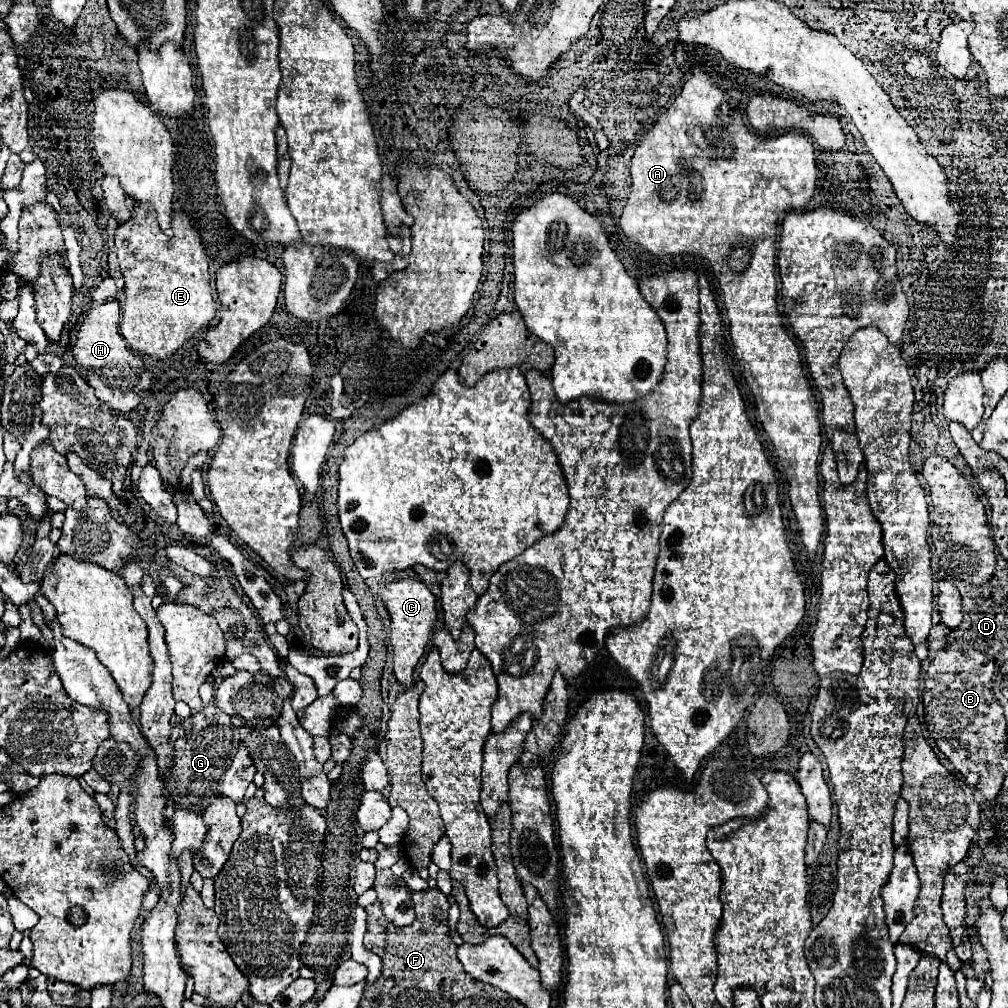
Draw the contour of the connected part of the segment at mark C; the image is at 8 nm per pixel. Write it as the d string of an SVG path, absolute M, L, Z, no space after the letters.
M413 578L389 582L381 588L381 598L391 614L391 646L393 646L393 674L405 686L413 682L413 670L421 656L425 654L427 642L433 632L433 624L437 620L437 598L431 590Z

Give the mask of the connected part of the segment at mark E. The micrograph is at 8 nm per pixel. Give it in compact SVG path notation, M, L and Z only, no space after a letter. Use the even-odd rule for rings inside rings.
M135 206L135 216L119 224L115 246L125 278L121 334L137 354L167 360L203 328L203 322L211 322L217 310L201 240L183 212L173 214L173 236L169 238L159 228L151 206Z

